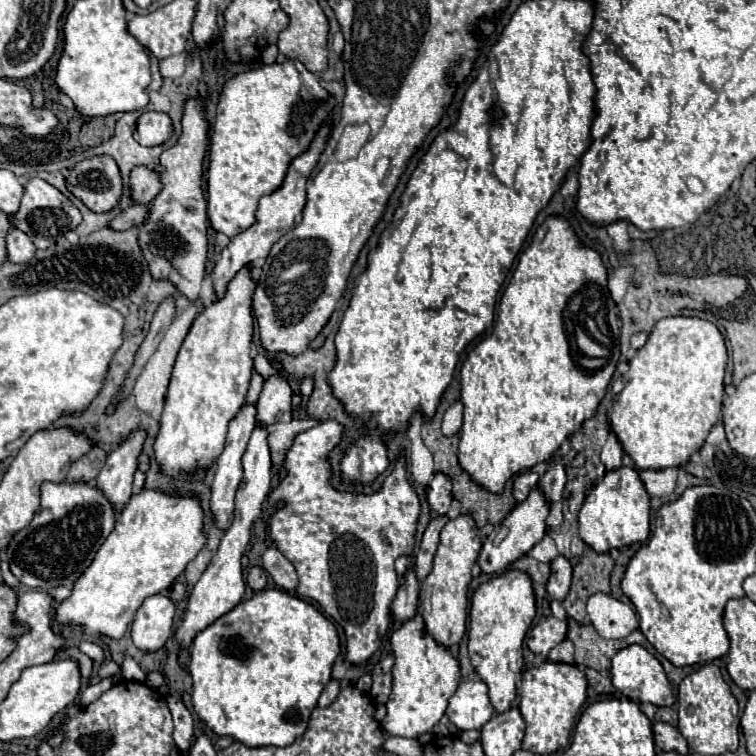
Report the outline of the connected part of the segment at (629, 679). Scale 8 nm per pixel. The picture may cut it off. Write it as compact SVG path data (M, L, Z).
M630 645L630 647L624 647L622 651L618 651L612 659L612 669L610 669L610 677L612 677L612 685L622 691L628 699L632 701L638 701L638 703L654 703L658 707L662 705L672 705L674 703L674 691L672 691L672 685L660 665L660 661L648 653L644 647L640 645Z

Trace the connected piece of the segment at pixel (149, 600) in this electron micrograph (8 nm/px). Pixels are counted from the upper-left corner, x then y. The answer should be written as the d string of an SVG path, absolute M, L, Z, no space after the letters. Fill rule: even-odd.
M150 595L138 607L132 621L132 641L142 651L158 651L172 635L176 607L168 595Z

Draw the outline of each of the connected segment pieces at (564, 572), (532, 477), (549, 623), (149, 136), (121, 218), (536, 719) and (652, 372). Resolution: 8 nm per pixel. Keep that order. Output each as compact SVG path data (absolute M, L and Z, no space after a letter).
M558 555L554 561L552 561L552 575L548 579L548 593L562 601L568 593L568 587L570 587L570 579L572 579L572 567L568 563L568 559L564 555Z
M526 471L526 473L520 473L516 479L514 479L514 485L512 485L512 495L518 503L526 501L528 493L532 487L536 487L540 481L540 475L534 473L534 471Z
M550 615L532 627L526 643L532 653L548 657L550 649L554 649L560 641L566 639L566 633L568 633L568 623Z
M148 111L138 117L134 131L134 139L138 139L138 143L146 147L154 147L168 141L170 135L172 135L172 121L166 113Z
M132 205L124 211L120 211L120 215L116 215L108 227L114 229L114 231L126 231L126 229L132 229L132 227L138 227L148 215L148 207L146 205Z
M542 661L536 667L524 671L524 679L518 687L520 693L520 713L526 721L526 735L522 741L522 749L532 751L536 755L554 753L560 747L568 745L570 733L574 729L576 715L580 713L586 701L586 675L572 663L556 663Z
M698 317L660 319L646 345L622 375L624 389L612 407L610 425L638 469L684 465L720 419L724 397L726 345L718 327Z

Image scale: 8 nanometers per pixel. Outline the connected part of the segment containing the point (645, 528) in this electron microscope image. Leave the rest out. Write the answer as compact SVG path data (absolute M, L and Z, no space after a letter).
M618 467L594 485L580 509L580 537L598 553L608 553L614 547L644 543L650 533L650 497L634 467Z

